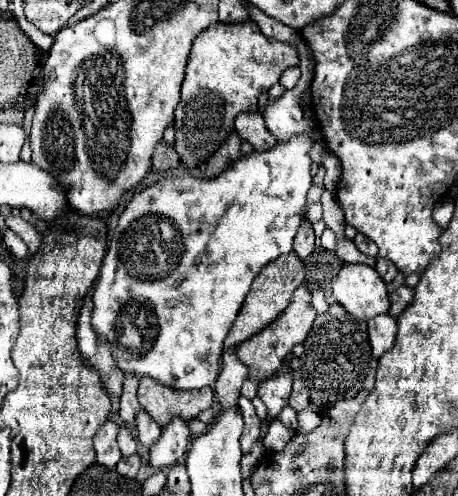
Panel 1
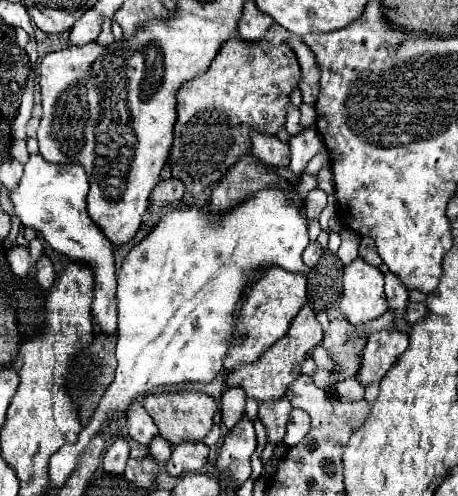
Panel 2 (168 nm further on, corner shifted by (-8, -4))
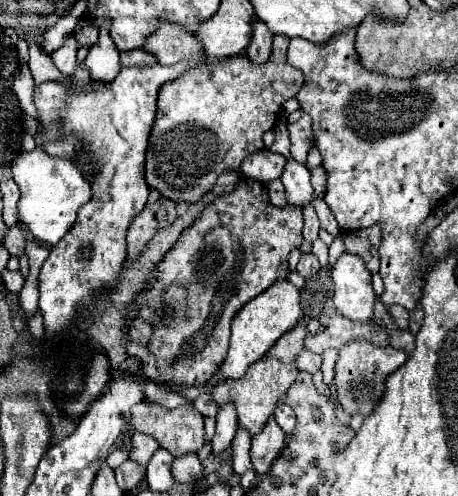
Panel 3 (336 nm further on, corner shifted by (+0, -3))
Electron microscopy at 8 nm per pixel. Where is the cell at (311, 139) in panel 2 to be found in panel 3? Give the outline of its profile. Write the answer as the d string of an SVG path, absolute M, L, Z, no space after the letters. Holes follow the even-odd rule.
M288 159L282 175L282 183L286 189L286 205L304 209L306 205L312 203L314 189L310 185L310 171L302 163Z

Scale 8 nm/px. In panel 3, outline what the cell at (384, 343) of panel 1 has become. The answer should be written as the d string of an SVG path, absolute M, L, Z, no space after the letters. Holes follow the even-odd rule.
M354 339L340 349L340 357L336 361L336 375L334 385L338 391L338 401L348 415L370 415L376 403L384 395L384 383L390 373L404 365L408 355L394 347L376 347L366 339Z

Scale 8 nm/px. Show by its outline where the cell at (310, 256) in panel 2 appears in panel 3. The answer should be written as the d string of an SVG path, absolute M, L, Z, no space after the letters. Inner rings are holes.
M306 253L306 255L300 257L300 261L298 261L298 273L300 273L302 277L312 277L312 275L316 275L318 271L320 271L318 259L316 259L312 253Z

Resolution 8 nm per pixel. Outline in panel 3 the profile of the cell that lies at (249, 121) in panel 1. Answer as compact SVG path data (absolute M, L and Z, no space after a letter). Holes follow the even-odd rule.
M262 149L262 151L250 155L248 159L244 159L240 171L246 177L252 177L260 183L270 183L274 179L280 179L280 175L284 173L284 163L286 163L286 159L282 155Z

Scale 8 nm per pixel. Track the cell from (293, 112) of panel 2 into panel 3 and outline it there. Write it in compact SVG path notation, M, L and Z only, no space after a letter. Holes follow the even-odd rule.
M286 119L278 121L278 125L276 125L276 141L268 149L274 151L274 153L284 155L286 159L290 159L290 139L288 139L288 123L286 123Z

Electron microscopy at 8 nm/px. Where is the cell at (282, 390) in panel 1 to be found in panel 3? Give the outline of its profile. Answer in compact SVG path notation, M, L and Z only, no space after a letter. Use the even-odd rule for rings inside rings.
M270 417L264 429L256 435L256 439L252 439L250 457L258 475L264 475L272 467L272 463L280 457L282 449L286 447L284 443L286 443L286 433L278 427L274 417Z

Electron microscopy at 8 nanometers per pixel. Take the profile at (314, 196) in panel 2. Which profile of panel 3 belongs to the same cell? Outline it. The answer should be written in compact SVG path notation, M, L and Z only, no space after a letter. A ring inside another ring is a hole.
M306 207L304 211L304 229L302 229L302 237L310 243L314 243L318 239L318 231L320 231L320 221L314 213L312 207Z

